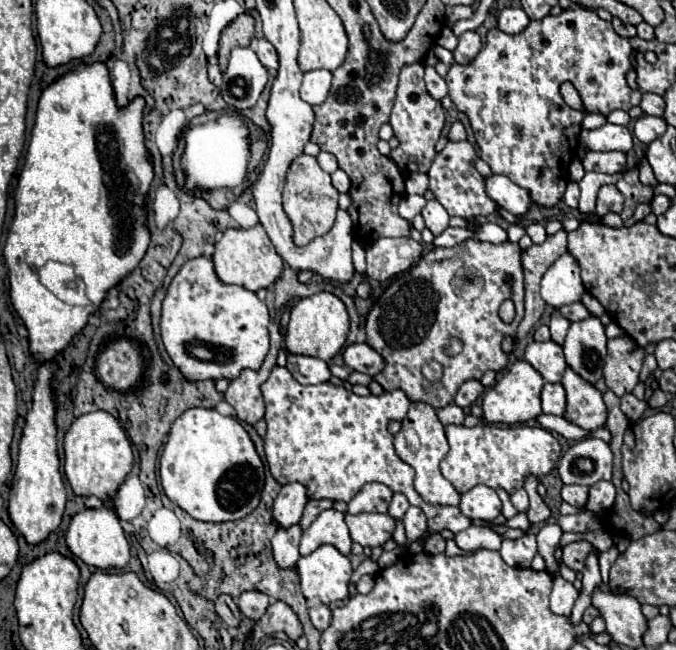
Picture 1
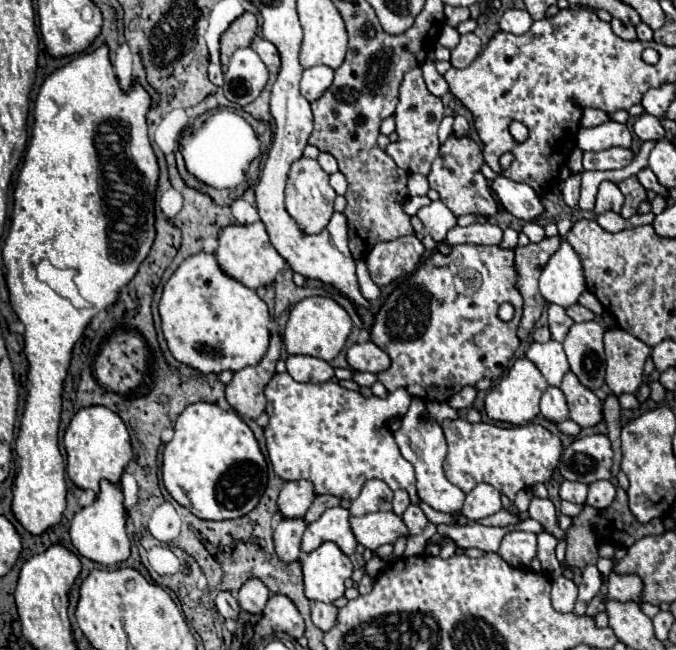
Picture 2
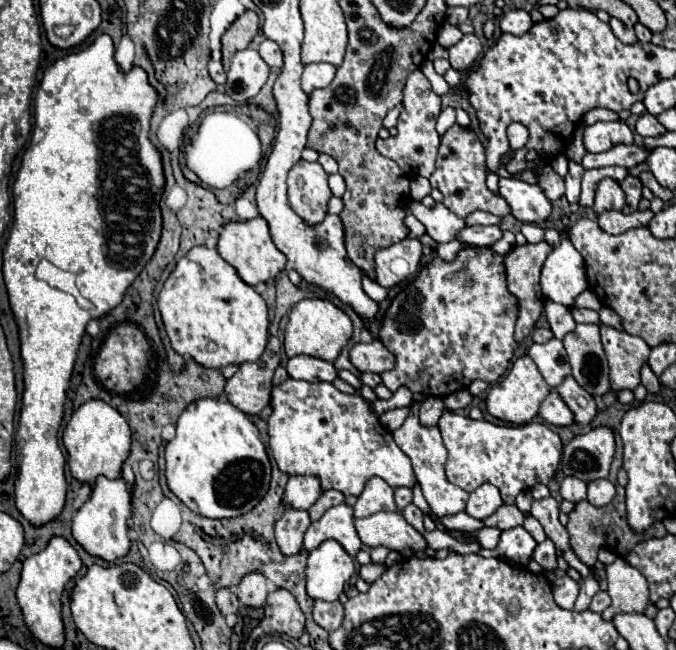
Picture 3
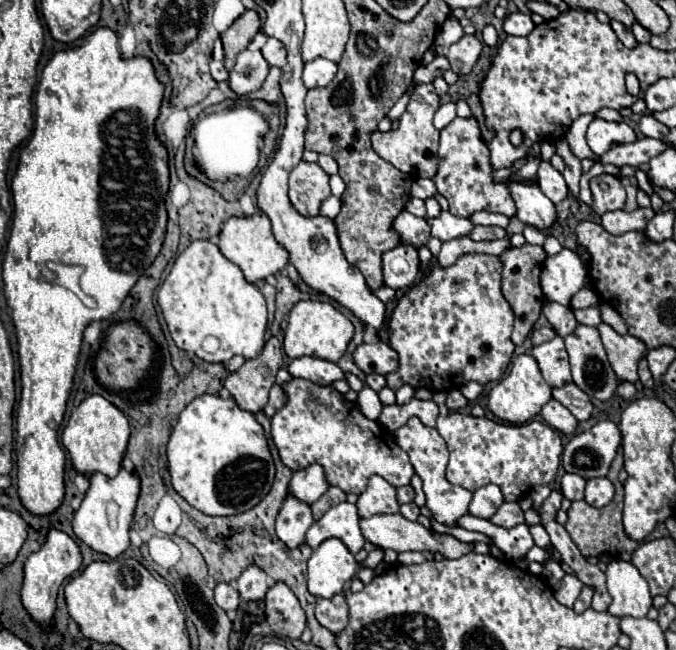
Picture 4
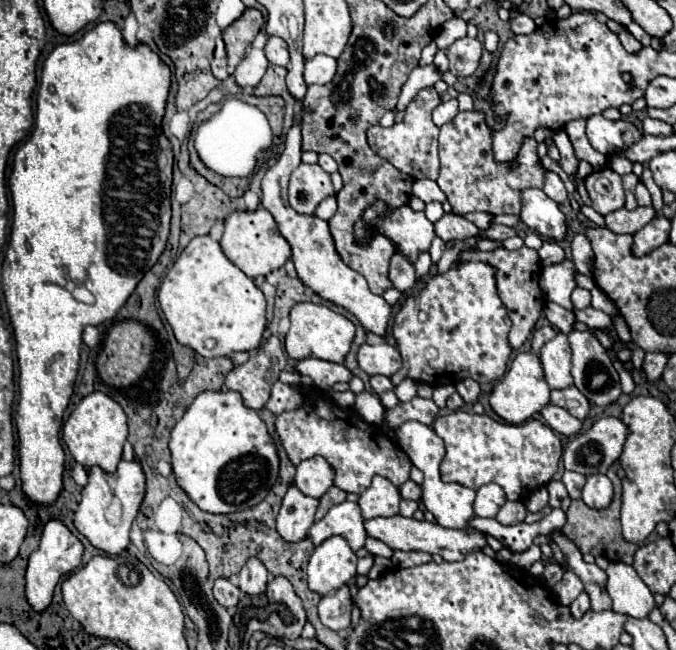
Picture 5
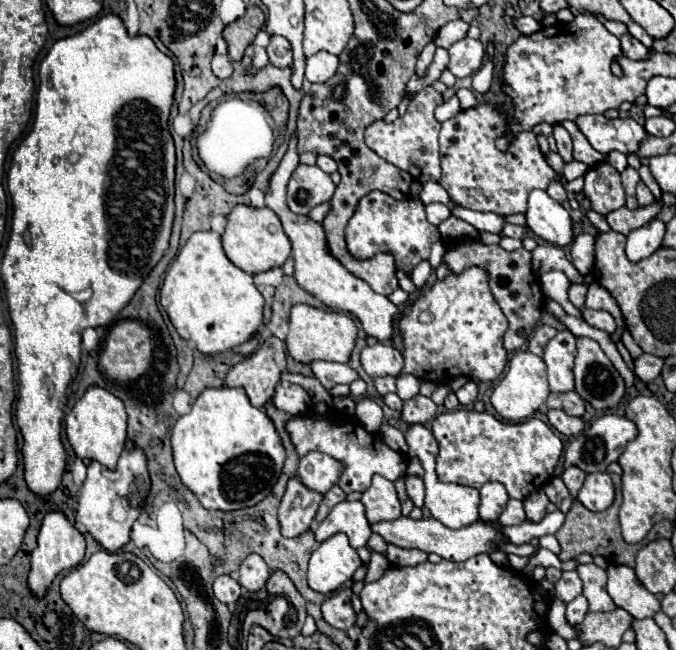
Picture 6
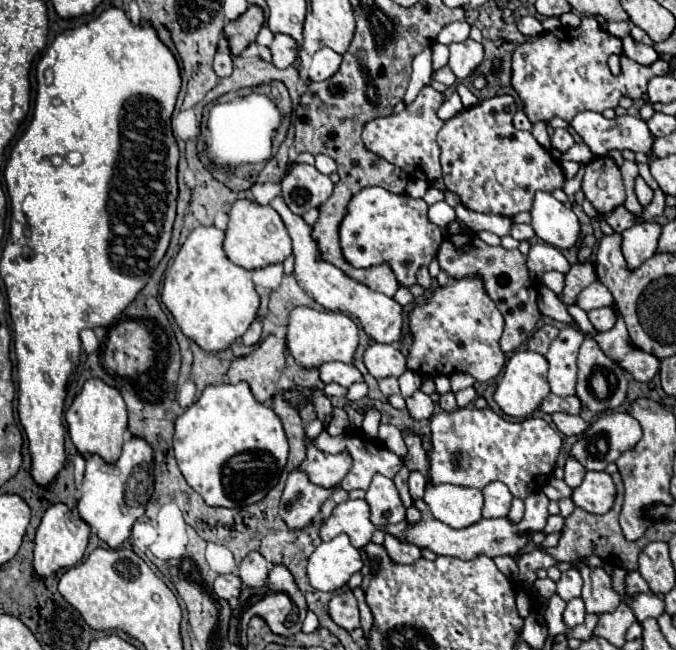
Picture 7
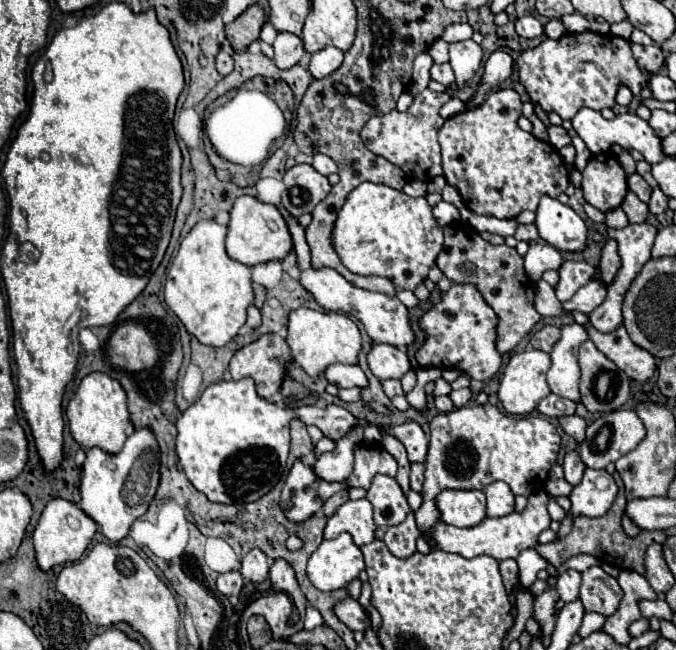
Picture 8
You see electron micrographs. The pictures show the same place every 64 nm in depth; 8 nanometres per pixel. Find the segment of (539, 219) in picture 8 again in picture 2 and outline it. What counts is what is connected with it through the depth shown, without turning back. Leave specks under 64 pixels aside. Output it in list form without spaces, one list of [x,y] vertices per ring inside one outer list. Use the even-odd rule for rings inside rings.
[[[498,176],[498,178],[494,178],[492,188],[494,188],[498,200],[502,202],[502,206],[516,218],[532,222],[544,214],[542,198],[528,184],[514,182],[506,176]]]

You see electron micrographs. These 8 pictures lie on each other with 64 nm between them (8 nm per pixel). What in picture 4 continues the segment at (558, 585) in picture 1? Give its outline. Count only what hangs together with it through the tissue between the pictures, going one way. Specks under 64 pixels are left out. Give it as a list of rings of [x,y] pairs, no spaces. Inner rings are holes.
[[[566,574],[566,576],[558,582],[558,586],[556,586],[556,590],[554,590],[554,596],[556,596],[556,600],[558,600],[560,604],[572,608],[574,602],[576,602],[576,598],[580,596],[582,586],[584,586],[584,584],[582,584],[574,574]]]

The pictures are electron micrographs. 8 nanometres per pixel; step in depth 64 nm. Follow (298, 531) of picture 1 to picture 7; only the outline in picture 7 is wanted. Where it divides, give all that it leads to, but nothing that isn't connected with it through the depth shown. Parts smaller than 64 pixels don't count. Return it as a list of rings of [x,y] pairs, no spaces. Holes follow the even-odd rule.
[[[302,468],[292,470],[280,500],[282,520],[292,530],[304,528],[306,524],[312,522],[314,514],[320,512],[320,506],[330,496],[330,492],[334,492],[334,488],[322,488],[310,482],[306,472],[302,472]]]

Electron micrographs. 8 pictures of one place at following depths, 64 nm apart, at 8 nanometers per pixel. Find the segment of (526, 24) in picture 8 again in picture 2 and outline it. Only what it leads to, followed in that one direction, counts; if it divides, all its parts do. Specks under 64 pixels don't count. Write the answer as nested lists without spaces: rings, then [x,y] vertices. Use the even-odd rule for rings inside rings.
[[[510,8],[502,14],[500,18],[500,28],[504,32],[510,32],[510,34],[524,34],[530,30],[532,26],[532,18],[526,10],[516,10],[516,8]]]

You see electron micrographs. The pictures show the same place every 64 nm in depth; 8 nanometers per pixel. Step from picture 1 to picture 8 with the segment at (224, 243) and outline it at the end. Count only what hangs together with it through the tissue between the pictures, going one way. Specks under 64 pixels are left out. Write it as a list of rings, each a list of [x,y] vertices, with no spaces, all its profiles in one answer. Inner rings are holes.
[[[240,196],[234,202],[230,210],[228,236],[226,236],[226,252],[230,258],[246,266],[256,266],[270,260],[282,260],[290,250],[292,250],[292,236],[288,232],[288,224],[274,204],[260,202],[254,196]]]

